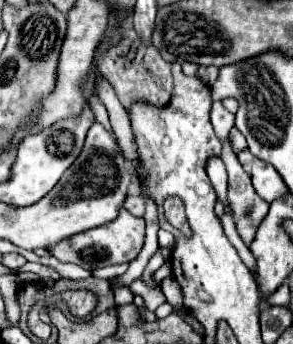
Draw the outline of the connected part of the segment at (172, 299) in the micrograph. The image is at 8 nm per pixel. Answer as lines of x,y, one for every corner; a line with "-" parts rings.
165,277
161,281
161,289
163,289
169,305
181,305
181,289
179,289
179,283
173,277

